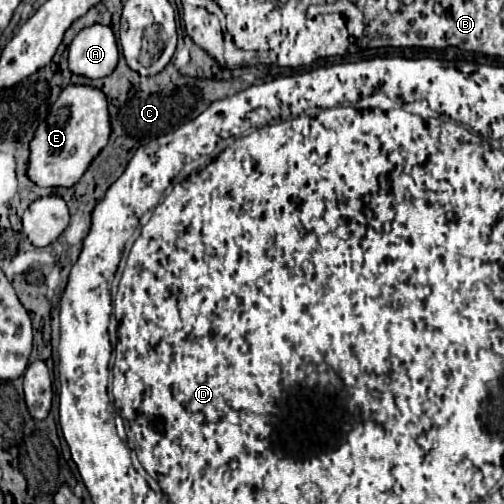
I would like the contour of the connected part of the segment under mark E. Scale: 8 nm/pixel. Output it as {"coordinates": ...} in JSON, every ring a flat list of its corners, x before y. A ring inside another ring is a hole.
{"coordinates":[[74,83,66,85,60,91,58,99,50,105,46,119,34,131,34,139,30,141,30,147,28,147,28,153,30,153,28,167,26,167,28,179,36,183,38,187,68,187,70,189,72,185,80,181,80,177,84,175,92,159,106,147,110,133,112,133,112,127,110,127,106,95,92,85,74,85]]}

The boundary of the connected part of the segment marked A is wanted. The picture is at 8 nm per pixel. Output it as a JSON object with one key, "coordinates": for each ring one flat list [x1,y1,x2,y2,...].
{"coordinates":[[94,23,80,29,68,47,70,71,90,79,106,77,118,63,116,37,110,27]]}

